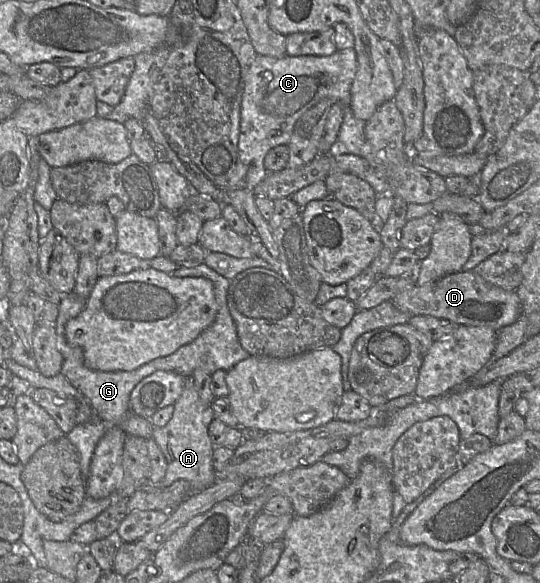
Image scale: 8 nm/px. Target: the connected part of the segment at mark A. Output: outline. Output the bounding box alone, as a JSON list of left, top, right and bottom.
[152,377,217,491]

